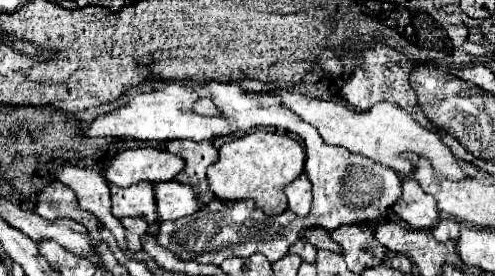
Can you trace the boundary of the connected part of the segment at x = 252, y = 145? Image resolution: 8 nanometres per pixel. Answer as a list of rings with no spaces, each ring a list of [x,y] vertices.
[[[255,130],[219,148],[219,160],[207,168],[207,182],[219,200],[253,200],[267,216],[287,210],[283,188],[303,174],[305,152],[297,140],[281,132]]]

